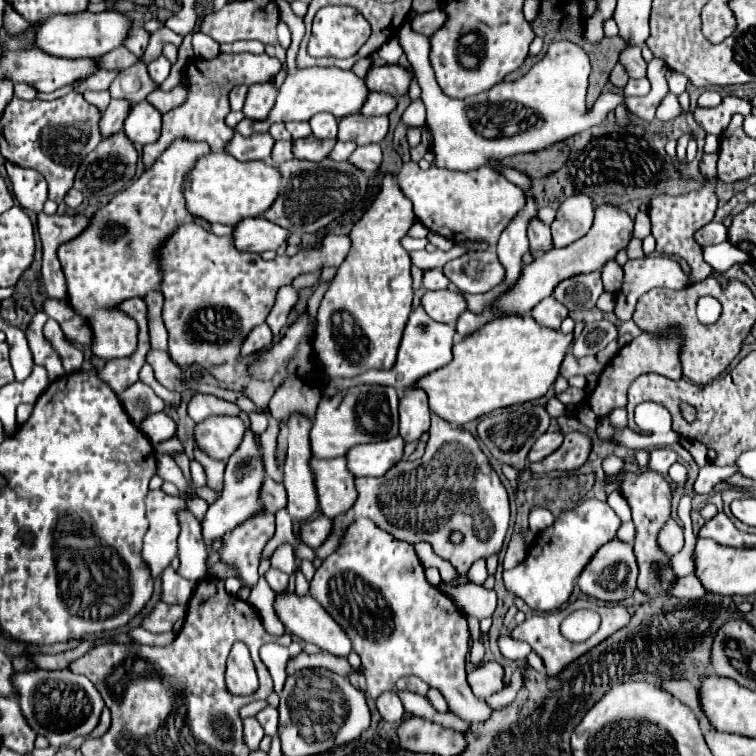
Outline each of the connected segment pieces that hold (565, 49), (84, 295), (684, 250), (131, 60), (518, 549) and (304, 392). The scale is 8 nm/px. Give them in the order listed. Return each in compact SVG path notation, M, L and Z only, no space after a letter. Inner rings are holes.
M409 22L399 28L397 36L421 86L421 100L427 108L427 126L431 128L435 140L435 144L431 146L437 156L435 166L447 170L469 172L483 166L489 158L503 160L521 152L539 152L555 142L561 142L591 126L601 124L607 114L623 102L623 96L606 92L587 110L588 73L591 72L589 56L579 44L573 44L569 40L551 44L543 60L537 62L523 78L515 82L495 84L483 94L453 100L441 92L439 84L433 78L433 68L429 62L429 38L413 32ZM511 104L521 104L523 108L537 114L543 120L543 126L531 126L529 130L515 134L511 130Z
M177 138L165 152L169 154L161 154L129 188L99 208L79 236L61 244L57 250L67 280L67 300L89 322L93 332L91 354L103 360L127 358L137 350L137 322L119 310L119 304L161 288L163 272L159 252L169 236L189 220L179 184L183 184L187 168L203 152L209 152L209 144ZM193 144L199 144L197 150L193 150Z
M703 153L699 169L703 178L707 178L705 186L697 188L697 192L687 192L683 196L669 196L669 194L659 194L649 202L649 218L653 224L653 236L657 240L657 252L659 254L675 254L683 258L689 264L691 270L691 280L701 280L707 274L713 272L709 264L705 264L701 246L693 240L693 232L701 228L703 224L713 220L715 208L717 208L717 196L715 196L715 182L717 182L717 160L718 154Z
M119 46L115 50L111 50L107 56L101 56L101 58L95 58L97 62L97 68L129 68L131 64L135 64L139 58L135 54L131 54L127 48Z
M527 528L519 530L519 532L513 532L511 536L511 542L509 542L509 548L507 548L507 554L505 554L505 560L503 560L503 568L509 570L509 568L515 568L515 564L519 564L525 556L525 532Z
M291 374L283 380L283 384L273 394L269 402L269 410L277 420L287 420L291 412L311 414L313 418L317 402L319 402L319 388L303 384L301 378Z

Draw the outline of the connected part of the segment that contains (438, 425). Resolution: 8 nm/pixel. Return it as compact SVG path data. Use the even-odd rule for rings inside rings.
M435 414L431 416L429 444L421 460L399 460L379 478L355 478L355 488L355 504L347 512L333 518L329 538L319 548L315 548L317 560L327 558L335 550L335 544L339 544L343 528L361 516L373 520L381 530L393 534L397 540L411 544L431 544L433 552L439 558L451 562L459 574L467 574L473 562L491 554L499 554L503 548L509 526L509 500L505 486L491 468L487 456L481 452L477 440L467 430L447 424L445 420L437 420ZM441 492L453 492L453 504L445 504L453 510L453 514L443 520L443 524ZM453 532L463 536L459 544L453 544Z

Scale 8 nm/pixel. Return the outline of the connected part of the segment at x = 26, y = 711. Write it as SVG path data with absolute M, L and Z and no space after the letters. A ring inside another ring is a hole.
M27 670L13 672L13 690L19 698L21 712L27 724L41 736L45 736L53 748L69 742L75 736L87 736L97 724L101 710L105 708L99 690L81 676L69 670Z

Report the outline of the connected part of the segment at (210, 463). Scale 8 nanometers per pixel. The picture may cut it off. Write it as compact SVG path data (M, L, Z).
M195 450L195 460L205 468L207 486L209 488L215 488L215 492L223 490L223 470L225 470L225 462L211 460L209 456L203 456L203 452L199 452L199 450Z

